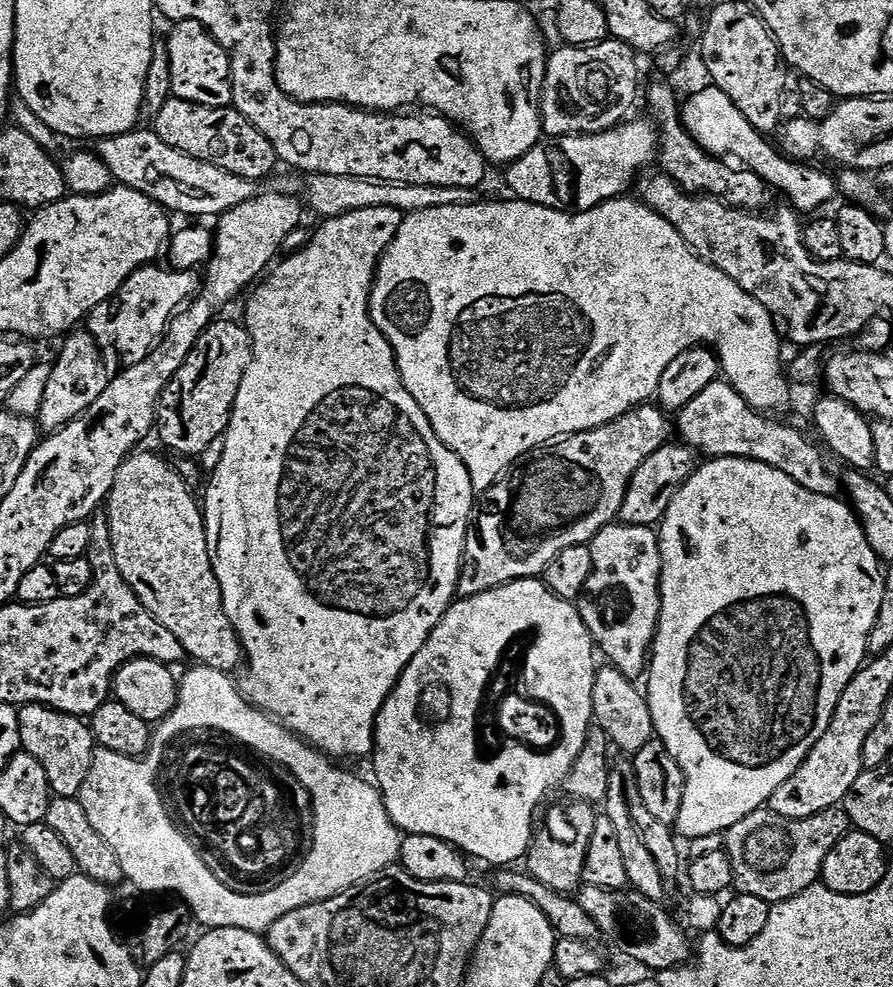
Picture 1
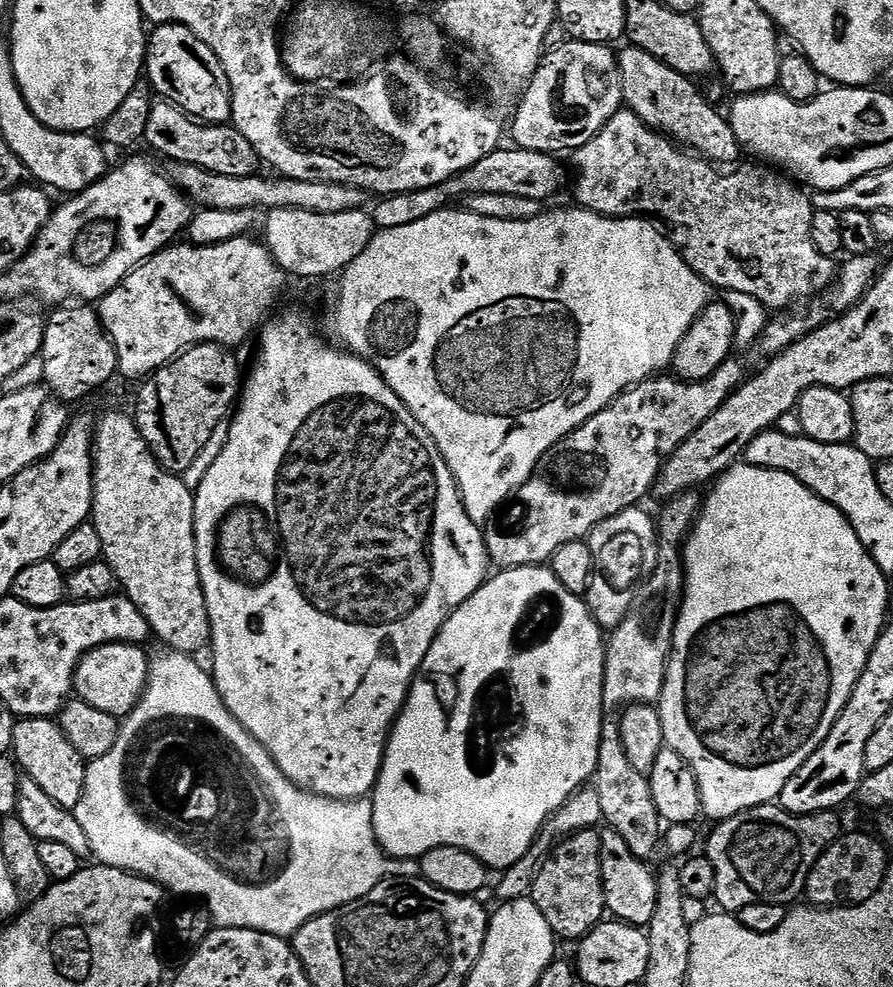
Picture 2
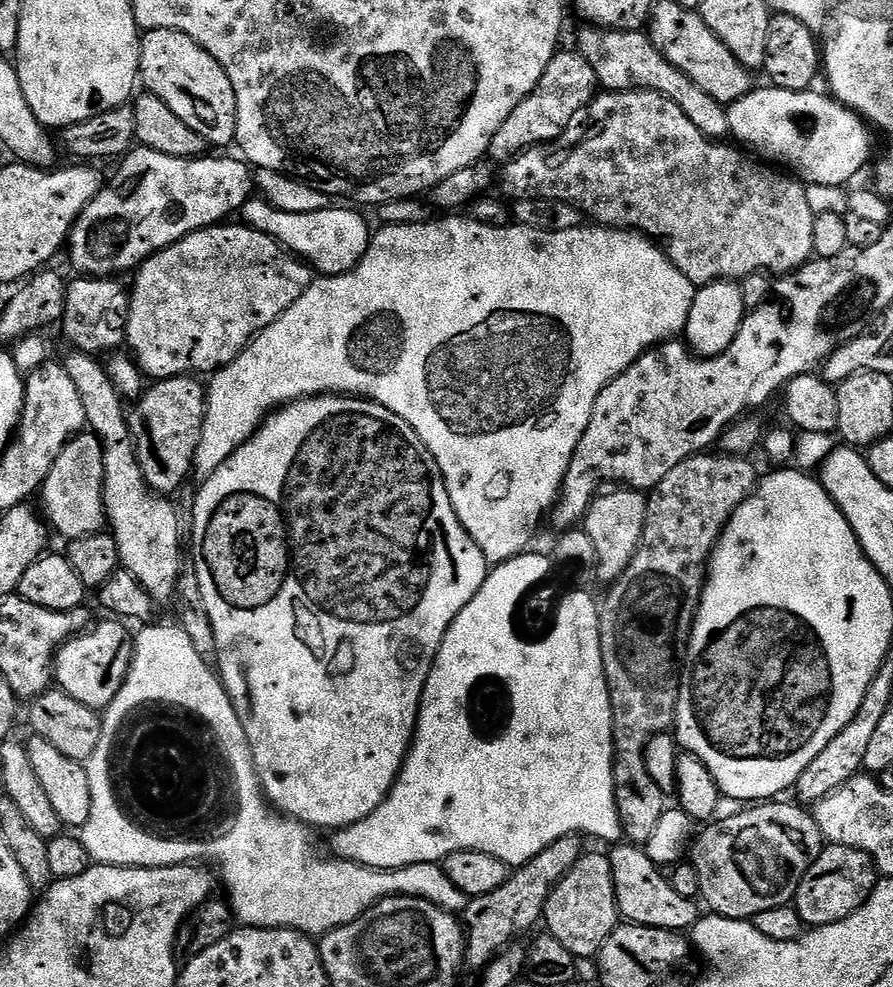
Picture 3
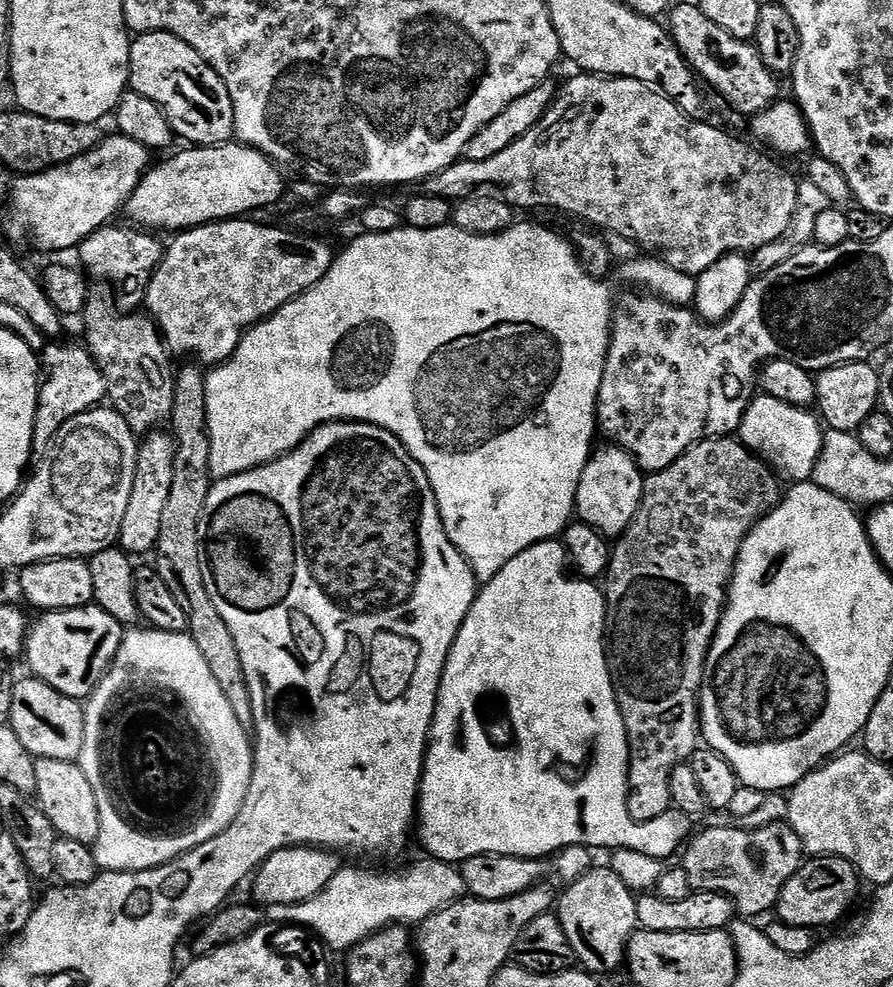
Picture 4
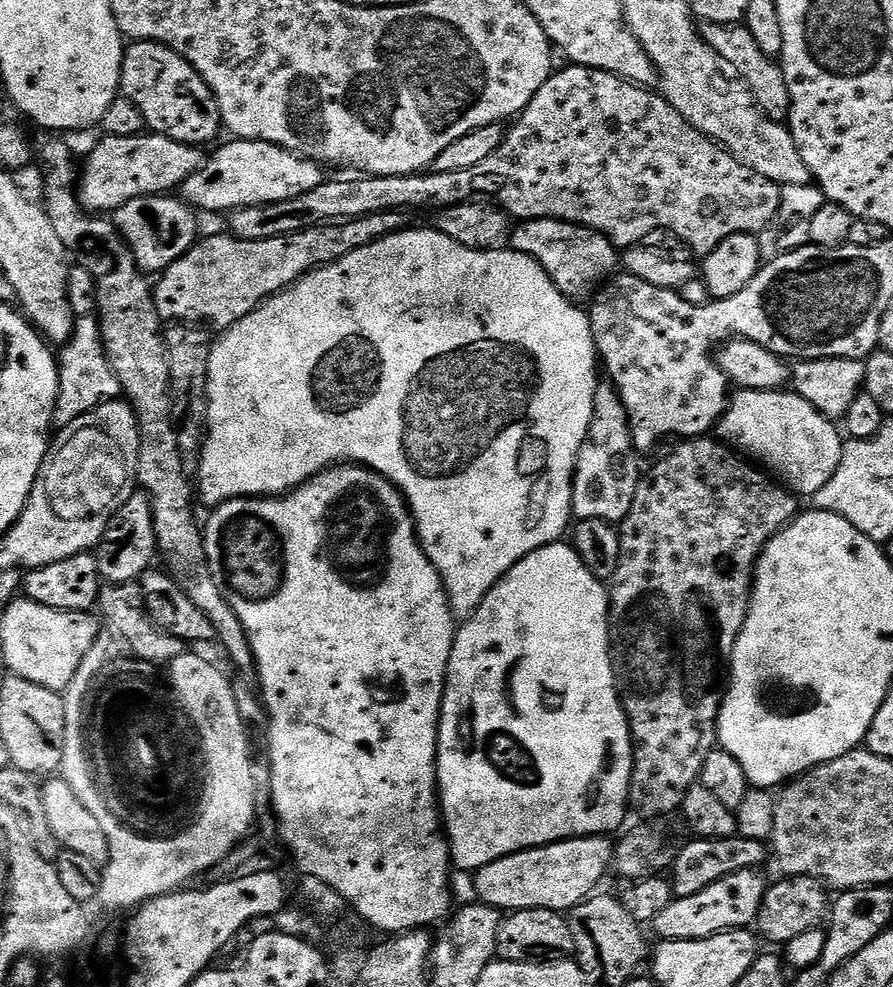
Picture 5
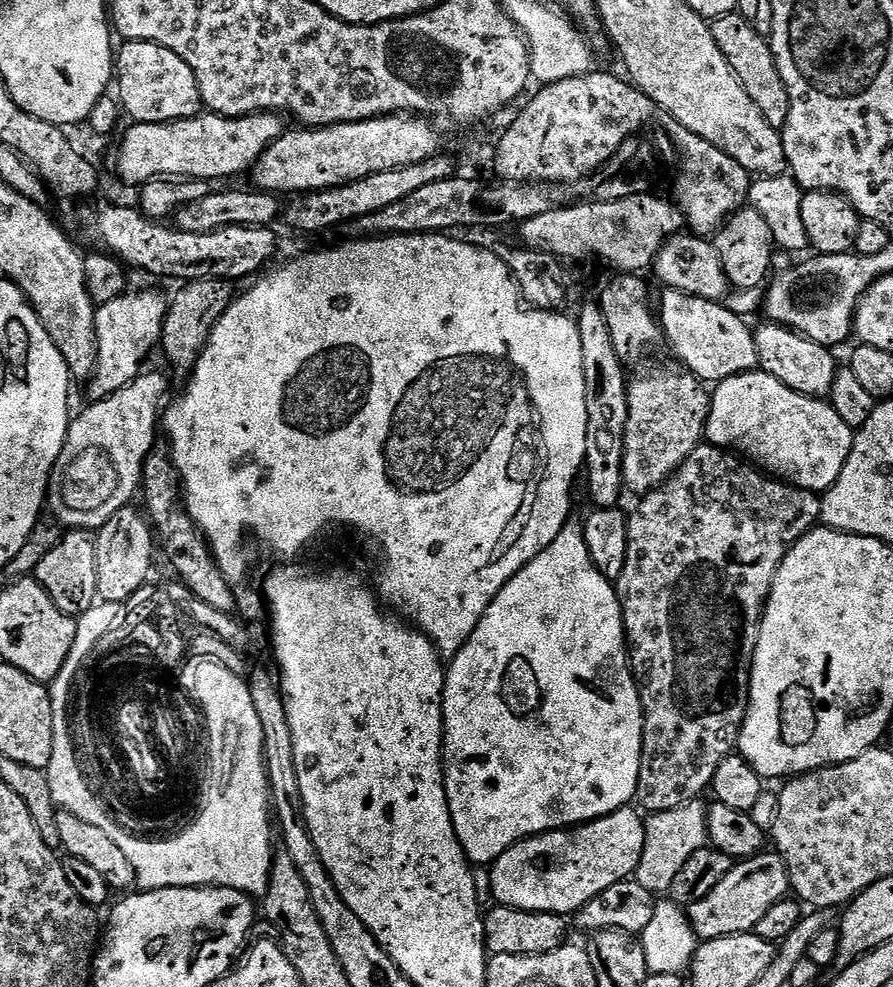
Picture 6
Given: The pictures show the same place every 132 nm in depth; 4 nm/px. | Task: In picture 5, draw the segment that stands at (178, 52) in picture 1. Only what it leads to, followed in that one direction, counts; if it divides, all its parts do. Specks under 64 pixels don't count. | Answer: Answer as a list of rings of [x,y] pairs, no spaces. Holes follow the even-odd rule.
[[[137,40],[125,47],[124,61],[120,67],[119,95],[134,102],[134,106],[138,106],[138,110],[144,115],[145,125],[153,133],[169,136],[183,144],[208,144],[222,132],[218,102],[210,86],[206,86],[206,82],[197,74],[186,57],[179,56],[174,49],[166,47],[165,44],[158,44],[154,40]]]

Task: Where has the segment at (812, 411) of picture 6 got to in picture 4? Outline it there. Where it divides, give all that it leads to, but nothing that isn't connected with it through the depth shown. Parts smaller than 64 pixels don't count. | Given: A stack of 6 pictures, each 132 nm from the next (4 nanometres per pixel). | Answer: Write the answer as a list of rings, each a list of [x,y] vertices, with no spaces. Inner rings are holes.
[[[760,394],[749,404],[742,418],[738,439],[749,452],[759,456],[781,481],[803,484],[811,481],[814,474],[818,454],[822,454],[824,434],[821,421],[811,411]]]

